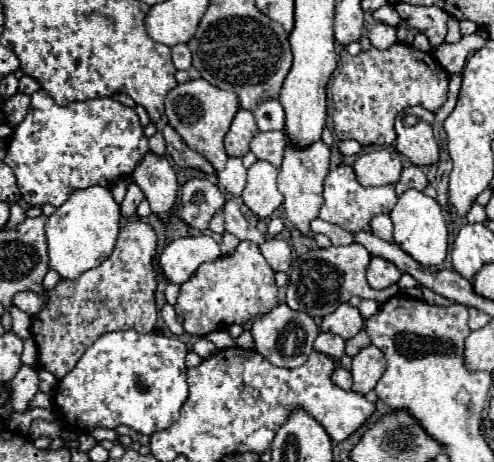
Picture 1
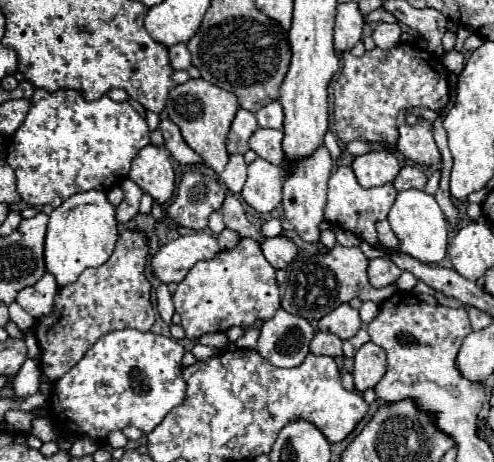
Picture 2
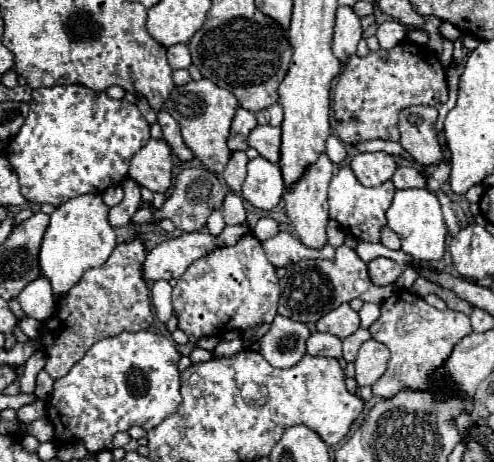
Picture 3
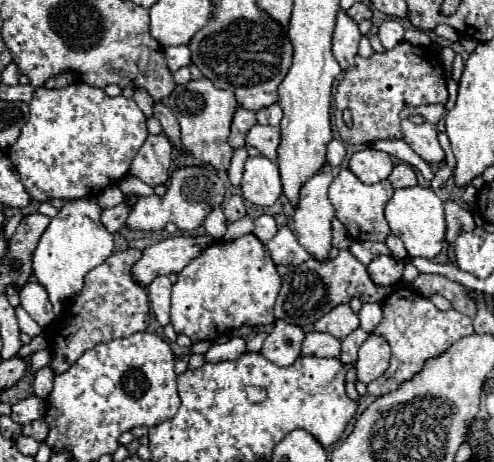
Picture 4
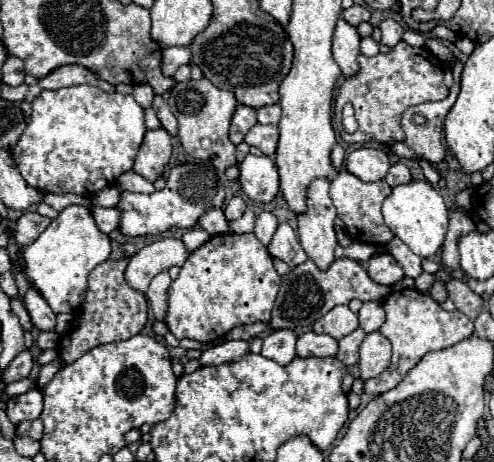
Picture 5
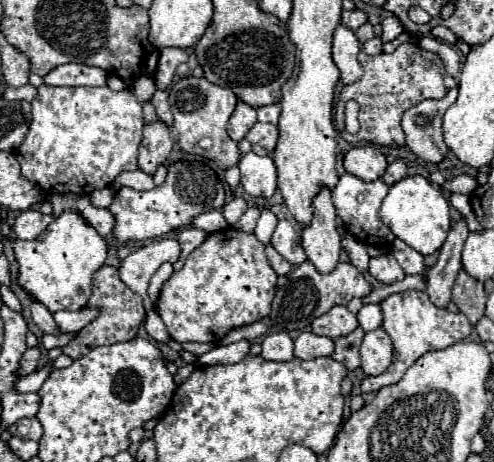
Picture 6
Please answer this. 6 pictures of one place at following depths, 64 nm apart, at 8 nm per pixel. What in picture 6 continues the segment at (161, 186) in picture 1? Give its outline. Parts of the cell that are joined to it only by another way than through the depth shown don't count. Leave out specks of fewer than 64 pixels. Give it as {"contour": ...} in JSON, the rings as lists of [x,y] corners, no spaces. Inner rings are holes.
{"contour":[[[156,120],[150,124],[144,124],[144,138],[140,142],[140,156],[138,156],[138,166],[146,174],[154,174],[156,168],[166,160],[166,156],[172,150],[172,136],[170,128]]]}

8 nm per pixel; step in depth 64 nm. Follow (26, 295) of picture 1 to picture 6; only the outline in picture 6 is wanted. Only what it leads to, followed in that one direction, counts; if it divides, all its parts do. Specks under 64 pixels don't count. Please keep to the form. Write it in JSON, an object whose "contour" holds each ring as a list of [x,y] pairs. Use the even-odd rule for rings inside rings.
{"contour":[[[32,302],[30,310],[32,310],[32,320],[34,320],[34,324],[36,324],[44,334],[60,334],[60,332],[58,332],[58,326],[56,326],[56,322],[54,322],[54,318],[52,318],[52,314],[48,312],[48,308],[44,308],[40,302]]]}

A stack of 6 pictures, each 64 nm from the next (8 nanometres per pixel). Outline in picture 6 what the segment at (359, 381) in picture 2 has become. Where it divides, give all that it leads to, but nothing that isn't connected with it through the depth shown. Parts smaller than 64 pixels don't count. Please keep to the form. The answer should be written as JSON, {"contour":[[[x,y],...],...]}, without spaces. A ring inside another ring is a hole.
{"contour":[[[382,328],[366,332],[362,348],[360,348],[360,356],[362,356],[362,370],[366,376],[382,374],[392,362],[390,336]]]}

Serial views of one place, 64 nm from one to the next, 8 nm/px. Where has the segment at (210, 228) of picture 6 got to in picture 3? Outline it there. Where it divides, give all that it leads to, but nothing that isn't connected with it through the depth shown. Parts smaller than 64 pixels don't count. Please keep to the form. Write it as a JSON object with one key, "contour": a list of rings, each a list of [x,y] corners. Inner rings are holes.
{"contour":[[[214,210],[212,214],[210,214],[210,218],[208,218],[208,232],[212,234],[212,236],[218,236],[222,230],[224,230],[224,218],[222,218],[222,210]]]}

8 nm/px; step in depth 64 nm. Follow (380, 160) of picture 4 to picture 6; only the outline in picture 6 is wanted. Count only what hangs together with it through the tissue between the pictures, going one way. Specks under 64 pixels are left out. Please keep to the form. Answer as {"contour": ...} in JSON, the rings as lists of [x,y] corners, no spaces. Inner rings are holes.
{"contour":[[[356,146],[344,154],[346,172],[362,178],[364,182],[382,178],[386,166],[386,156],[374,146]]]}

